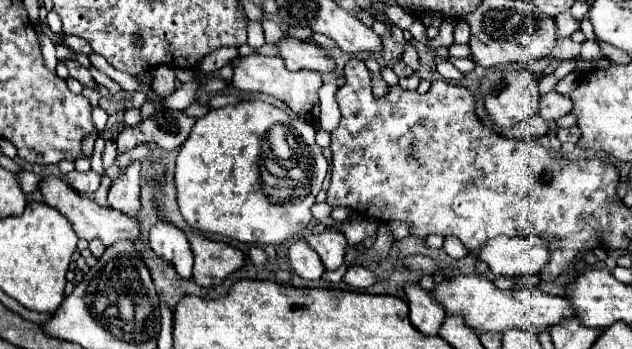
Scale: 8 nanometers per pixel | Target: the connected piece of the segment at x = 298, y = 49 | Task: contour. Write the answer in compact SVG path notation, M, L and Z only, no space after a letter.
M285 36L279 42L275 42L279 50L279 58L283 58L287 70L317 70L317 72L333 72L337 68L337 62L325 54L315 44L297 40L293 36Z

